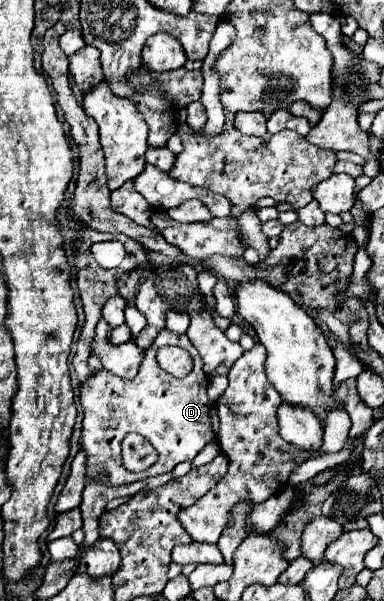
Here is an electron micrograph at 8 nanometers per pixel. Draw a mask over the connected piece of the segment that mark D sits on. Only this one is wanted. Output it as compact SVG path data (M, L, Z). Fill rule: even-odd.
M162 329L152 347L146 351L140 371L134 379L120 379L108 371L96 371L88 383L82 385L80 401L84 407L82 419L82 449L88 455L88 473L86 479L92 481L102 477L110 485L126 485L138 479L154 477L160 473L172 471L182 461L192 461L204 445L216 439L218 433L218 409L206 395L210 377L202 371L202 359L186 335L174 335L168 329ZM162 345L178 345L186 349L194 359L194 369L188 377L176 379L160 369L156 361L156 351ZM126 433L144 435L158 453L158 463L146 471L132 473L126 471L120 457L120 443Z

